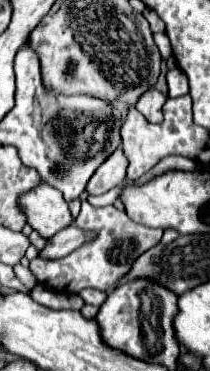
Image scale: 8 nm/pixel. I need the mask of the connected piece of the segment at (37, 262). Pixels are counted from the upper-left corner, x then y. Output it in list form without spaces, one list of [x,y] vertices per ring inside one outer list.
[[[82,201],[82,211],[76,219],[76,225],[88,231],[98,231],[98,237],[94,241],[84,243],[62,259],[32,259],[30,271],[34,273],[38,283],[64,293],[78,293],[86,287],[110,291],[126,275],[126,271],[130,271],[134,259],[142,255],[142,251],[148,251],[150,247],[158,245],[162,239],[162,229],[152,229],[142,223],[134,223],[126,215],[126,211],[118,211],[114,205],[96,209],[88,201]]]

